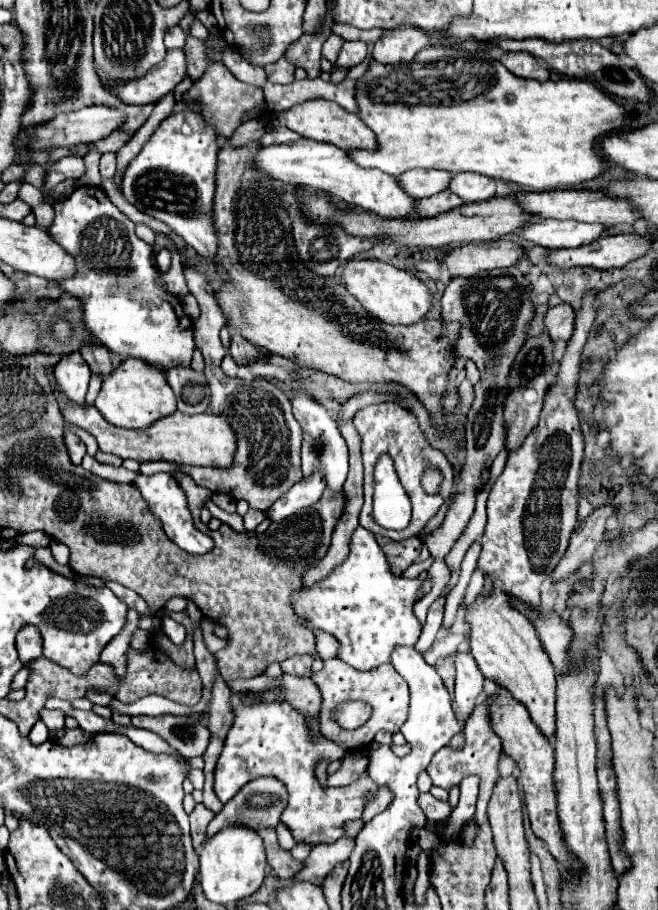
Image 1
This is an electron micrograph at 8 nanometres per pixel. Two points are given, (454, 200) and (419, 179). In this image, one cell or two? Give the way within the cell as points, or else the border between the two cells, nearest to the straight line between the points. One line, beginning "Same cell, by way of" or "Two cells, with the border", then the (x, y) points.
Two cells, with the border (417, 202), (420, 199), (430, 198), (432, 195), (437, 195), (440, 194), (442, 191), (447, 190)

